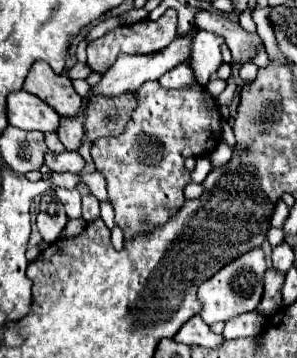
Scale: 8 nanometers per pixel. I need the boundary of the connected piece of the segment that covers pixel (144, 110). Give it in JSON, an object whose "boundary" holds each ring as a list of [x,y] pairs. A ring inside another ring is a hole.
{"boundary":[[[145,82],[137,92],[137,108],[131,114],[131,122],[125,132],[117,138],[99,138],[91,146],[91,156],[101,172],[107,178],[109,200],[115,208],[115,222],[123,230],[125,240],[145,230],[145,224],[159,226],[165,224],[185,202],[183,190],[191,182],[191,174],[185,168],[189,156],[203,156],[217,148],[221,142],[221,116],[215,98],[203,88],[185,88],[185,90],[165,90],[159,82]]]}

